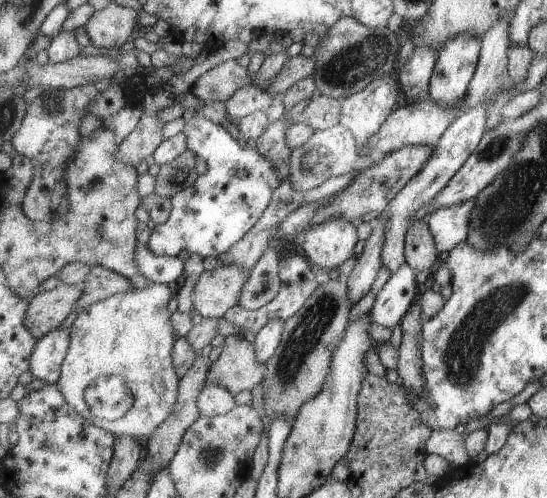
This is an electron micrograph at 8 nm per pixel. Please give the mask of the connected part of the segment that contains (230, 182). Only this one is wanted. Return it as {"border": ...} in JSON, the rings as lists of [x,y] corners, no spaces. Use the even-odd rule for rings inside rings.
{"border":[[[194,114],[191,119],[186,120],[186,123],[183,128],[183,133],[187,135],[187,147],[189,150],[194,151],[196,155],[201,157],[206,162],[208,166],[208,170],[205,174],[201,174],[197,181],[195,181],[195,185],[191,187],[182,189],[180,192],[177,192],[172,197],[172,207],[173,211],[169,221],[166,224],[156,224],[151,237],[149,238],[148,244],[149,249],[158,256],[180,256],[187,254],[199,254],[201,257],[207,259],[207,257],[213,257],[213,259],[219,258],[223,253],[228,252],[229,249],[232,248],[232,245],[235,245],[238,241],[241,241],[242,237],[245,237],[246,233],[249,233],[249,230],[264,216],[265,210],[272,204],[273,194],[276,192],[276,189],[284,182],[282,177],[280,176],[279,171],[275,169],[275,165],[271,159],[267,159],[267,157],[263,157],[259,151],[254,149],[247,149],[246,146],[243,145],[243,142],[240,139],[235,139],[222,124],[216,124],[209,119],[206,119],[204,116],[199,114]]]}

